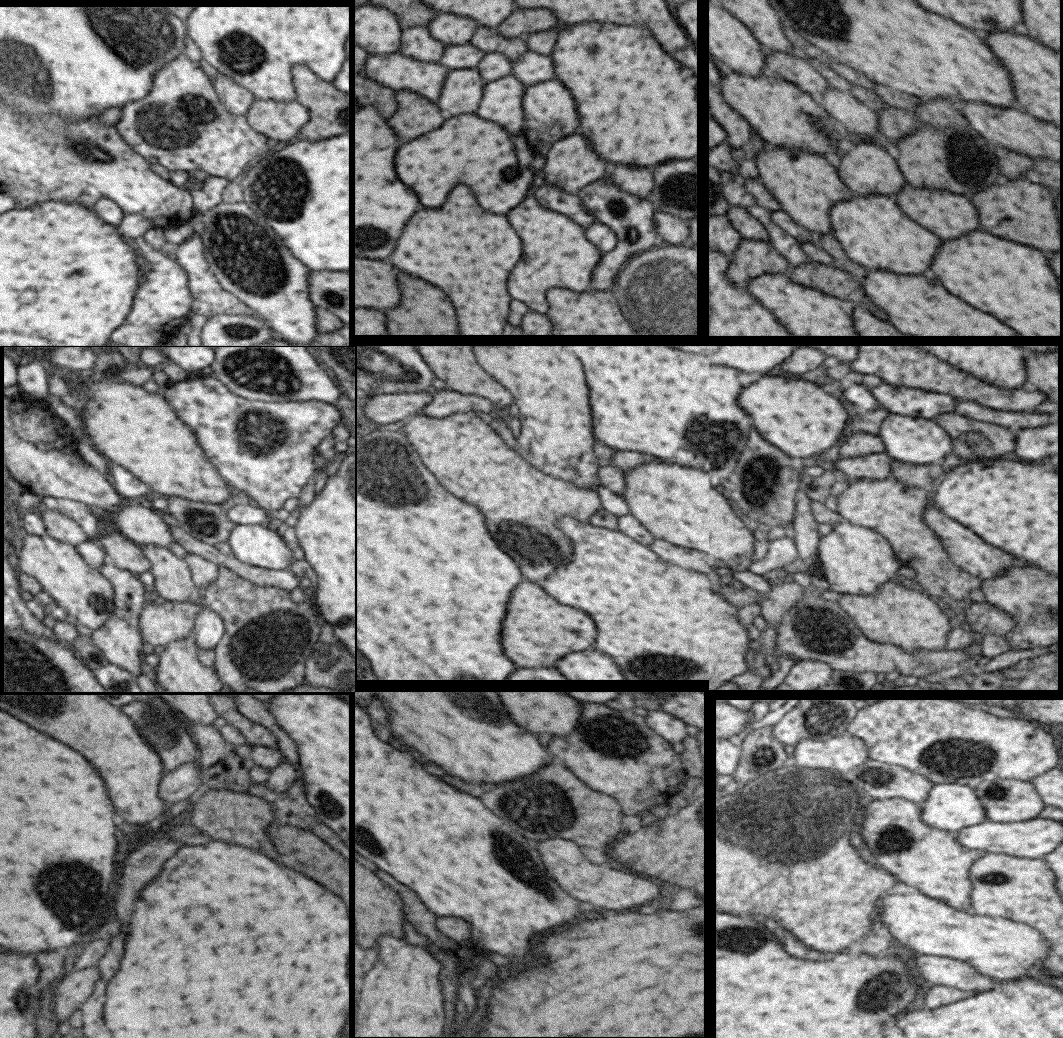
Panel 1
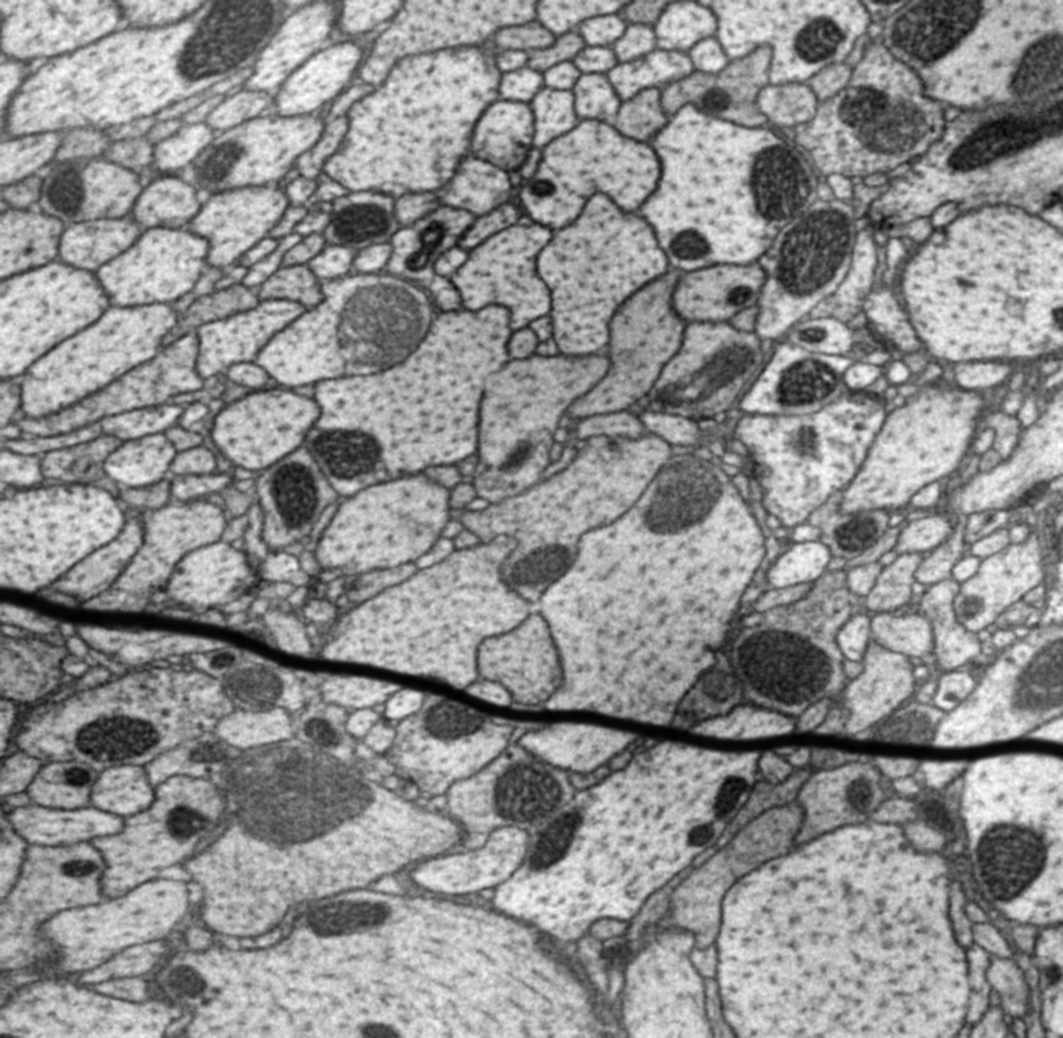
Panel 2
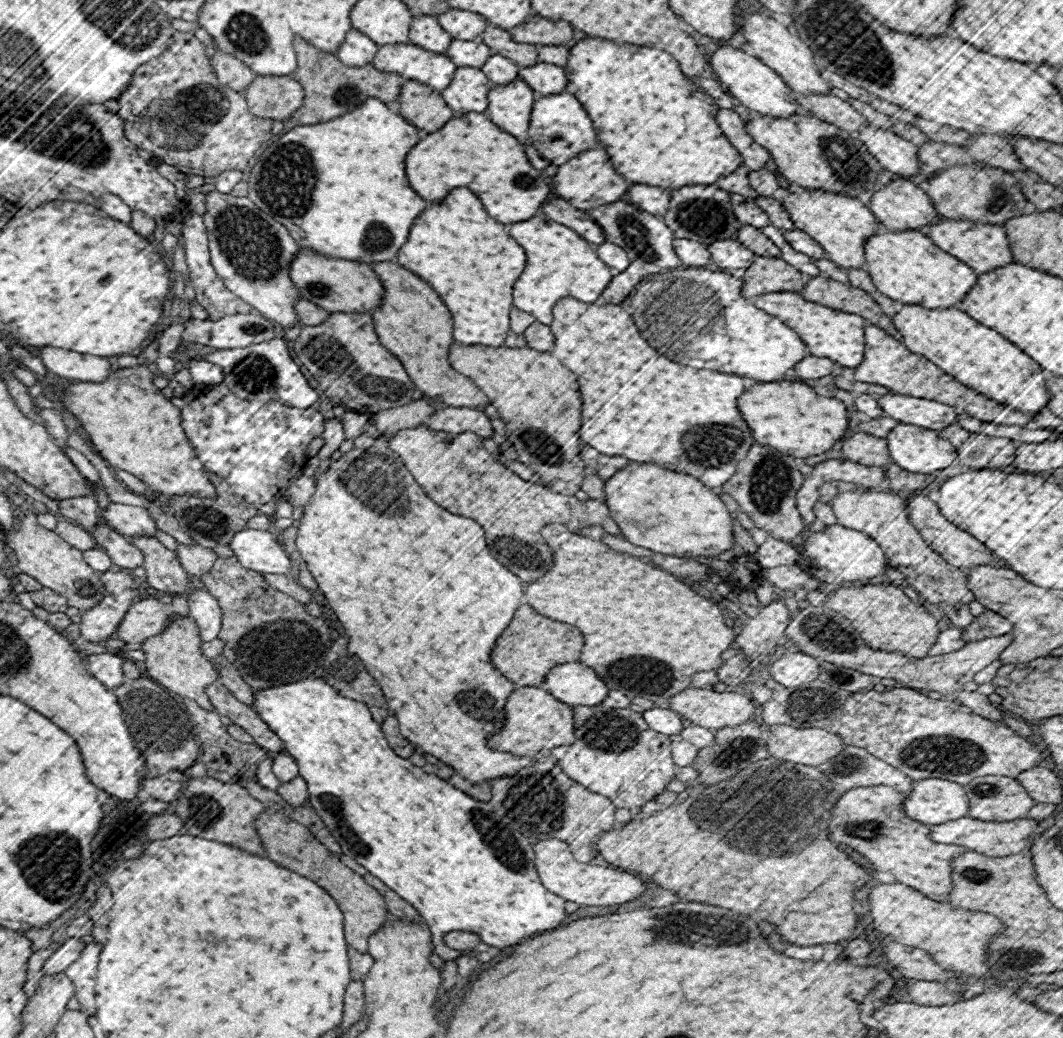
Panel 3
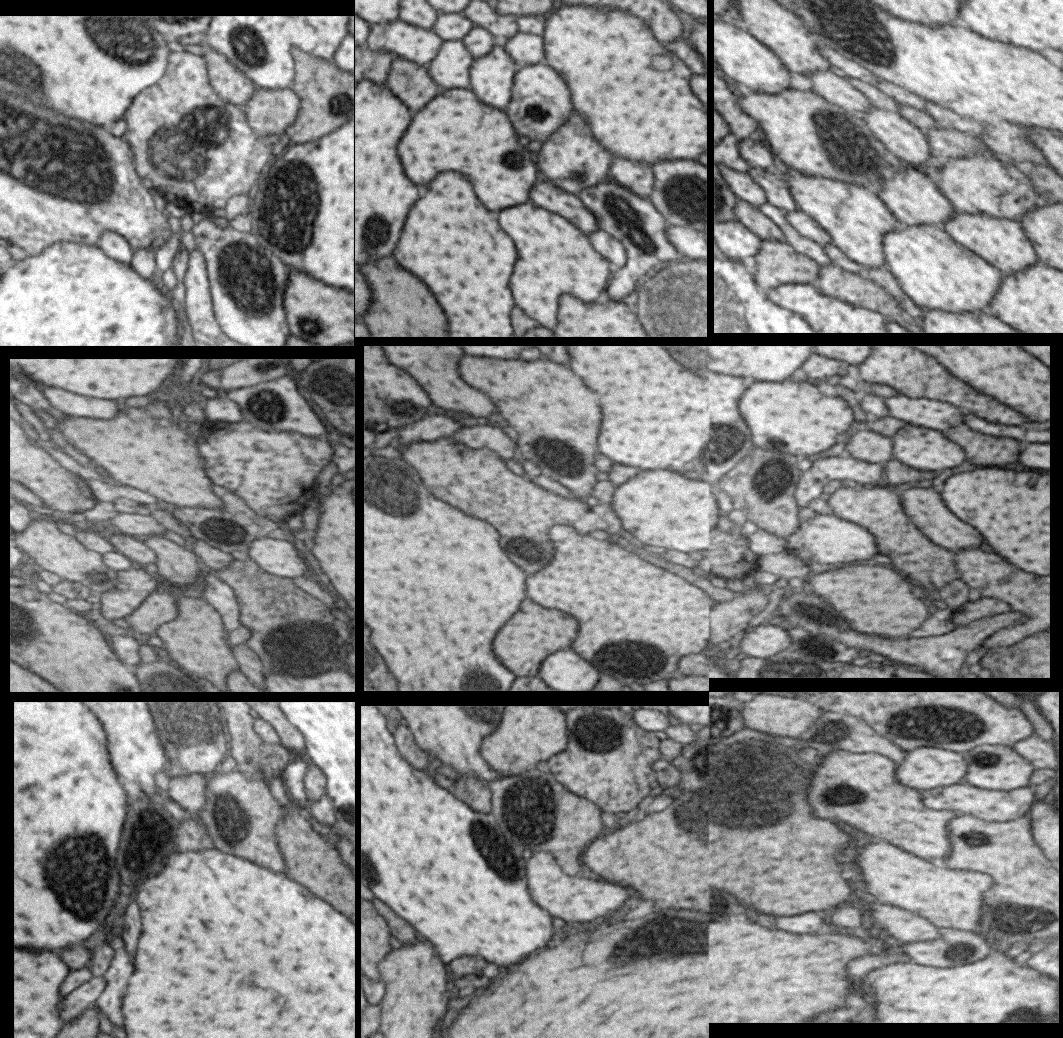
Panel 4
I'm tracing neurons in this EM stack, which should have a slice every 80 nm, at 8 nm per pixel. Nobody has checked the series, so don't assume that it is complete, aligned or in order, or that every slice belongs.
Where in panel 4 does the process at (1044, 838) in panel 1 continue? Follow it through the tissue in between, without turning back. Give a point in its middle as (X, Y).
(999, 805)

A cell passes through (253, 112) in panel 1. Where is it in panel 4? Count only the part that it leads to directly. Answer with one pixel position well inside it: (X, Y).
(269, 112)

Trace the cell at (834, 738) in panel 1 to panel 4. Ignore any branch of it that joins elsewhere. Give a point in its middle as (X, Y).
(786, 716)

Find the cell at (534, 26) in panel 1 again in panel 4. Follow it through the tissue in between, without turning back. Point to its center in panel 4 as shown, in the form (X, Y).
(529, 2)

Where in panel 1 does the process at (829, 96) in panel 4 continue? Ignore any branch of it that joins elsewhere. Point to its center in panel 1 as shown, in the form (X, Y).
(790, 68)

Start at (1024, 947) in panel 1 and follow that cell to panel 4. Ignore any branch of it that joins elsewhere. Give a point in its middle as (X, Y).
(948, 899)

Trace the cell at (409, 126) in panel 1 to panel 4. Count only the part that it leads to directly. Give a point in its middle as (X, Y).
(412, 83)

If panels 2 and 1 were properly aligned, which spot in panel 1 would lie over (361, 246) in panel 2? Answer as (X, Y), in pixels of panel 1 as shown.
(684, 215)

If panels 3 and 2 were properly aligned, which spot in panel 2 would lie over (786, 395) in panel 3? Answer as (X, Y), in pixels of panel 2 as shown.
(275, 404)

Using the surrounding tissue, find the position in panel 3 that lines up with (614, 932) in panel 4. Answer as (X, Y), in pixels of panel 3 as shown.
(622, 920)

